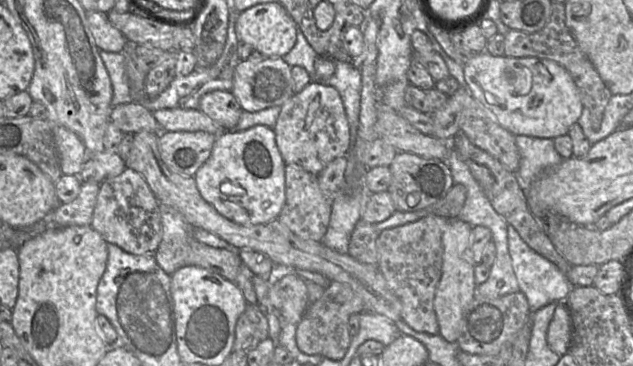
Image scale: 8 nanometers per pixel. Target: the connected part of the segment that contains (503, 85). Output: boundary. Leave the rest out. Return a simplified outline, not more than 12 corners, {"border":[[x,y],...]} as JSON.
{"border":[[484,51],[471,96],[514,136],[566,135],[583,110],[548,59]]}

